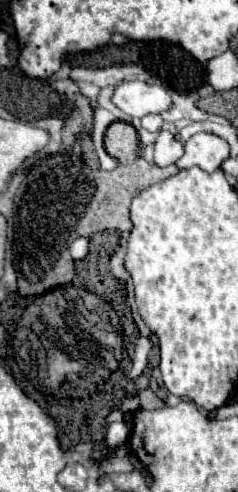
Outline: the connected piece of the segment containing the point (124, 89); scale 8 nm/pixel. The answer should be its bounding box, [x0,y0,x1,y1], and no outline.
[114,81,172,117]

